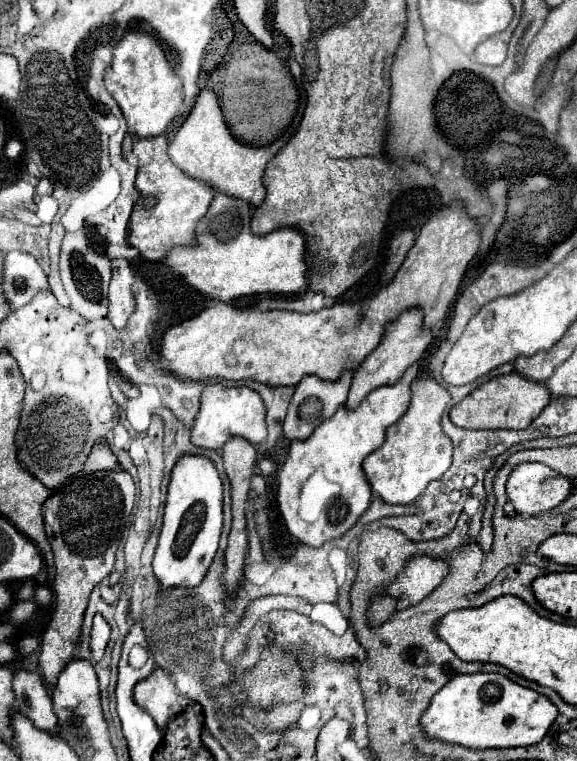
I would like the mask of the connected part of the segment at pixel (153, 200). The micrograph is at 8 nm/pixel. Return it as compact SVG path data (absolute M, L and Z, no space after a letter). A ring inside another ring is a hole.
M151 136L135 140L133 152L139 160L139 172L135 186L139 190L137 206L131 212L129 220L129 244L139 250L141 258L147 262L161 262L173 246L195 244L193 230L199 222L199 216L205 216L215 190L205 182L185 176L167 156L167 138Z

